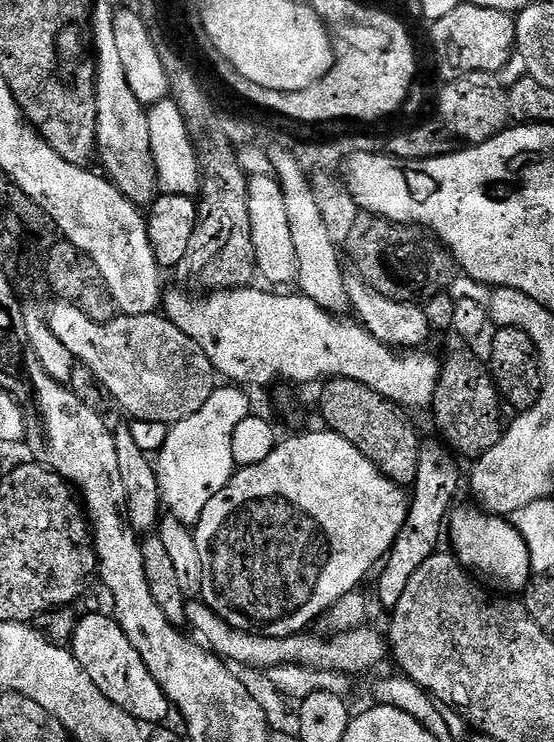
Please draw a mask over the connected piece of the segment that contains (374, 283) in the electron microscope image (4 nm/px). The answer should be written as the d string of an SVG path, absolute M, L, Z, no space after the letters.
M360 214L354 222L346 250L353 266L356 267L355 275L365 280L372 287L373 292L398 302L423 305L425 300L434 298L439 292L448 292L456 276L458 277L458 265L447 248L431 232L417 228L415 224L395 224L380 216Z

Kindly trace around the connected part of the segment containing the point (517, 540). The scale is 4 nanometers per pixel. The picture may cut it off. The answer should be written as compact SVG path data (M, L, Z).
M457 507L450 516L450 525L452 524L450 548L460 561L460 565L481 581L489 580L484 582L501 593L523 593L534 573L530 562L530 550L526 550L526 542L512 525L511 519L479 512L477 509L474 511L470 508L459 508Z

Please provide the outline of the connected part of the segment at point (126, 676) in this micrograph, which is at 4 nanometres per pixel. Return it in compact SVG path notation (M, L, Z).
M81 615L76 621L76 632L73 634L70 651L82 670L90 674L94 686L98 686L98 690L102 690L102 694L106 694L110 702L126 710L126 714L145 726L156 726L167 721L164 719L170 713L170 705L166 694L158 686L150 670L146 670L142 654L138 654L138 650L130 646L130 638L126 638L122 626L115 618Z

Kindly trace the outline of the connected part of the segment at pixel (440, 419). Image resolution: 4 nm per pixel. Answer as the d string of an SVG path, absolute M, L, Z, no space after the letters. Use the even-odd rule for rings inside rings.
M455 334L449 335L447 340L450 352L441 363L430 412L433 412L434 420L442 432L441 437L451 449L461 457L477 460L487 450L493 449L503 436L502 397L491 371L472 351L466 349L469 348L466 342Z

